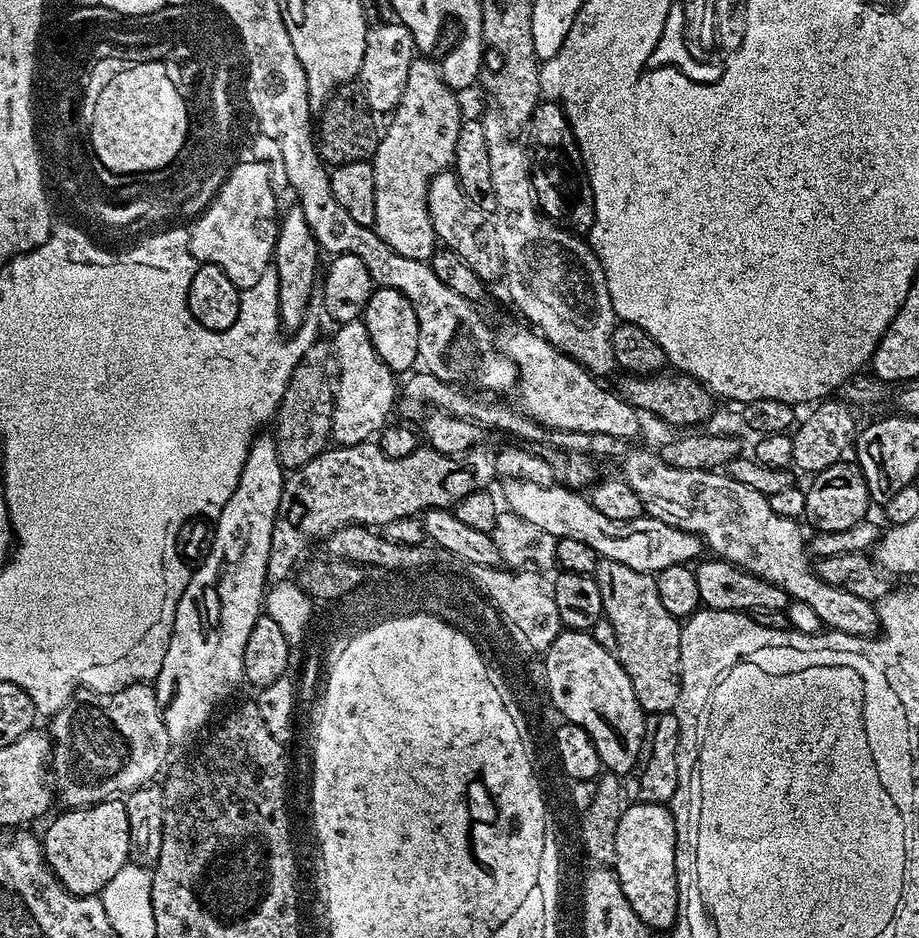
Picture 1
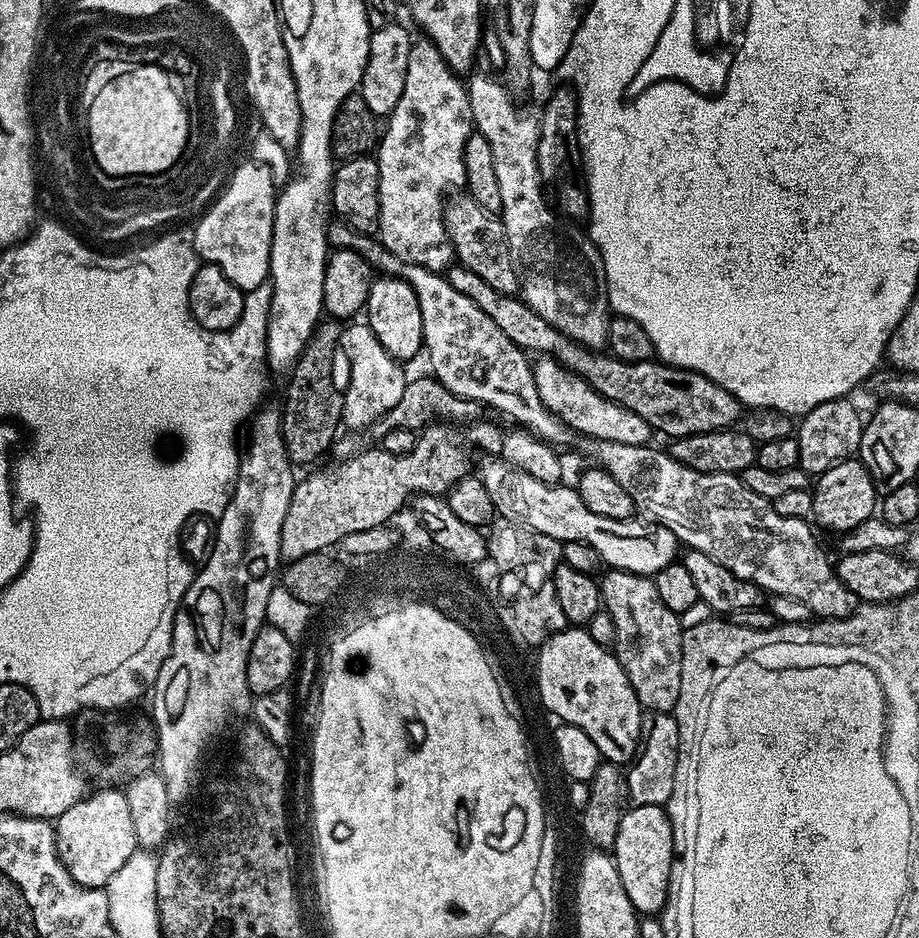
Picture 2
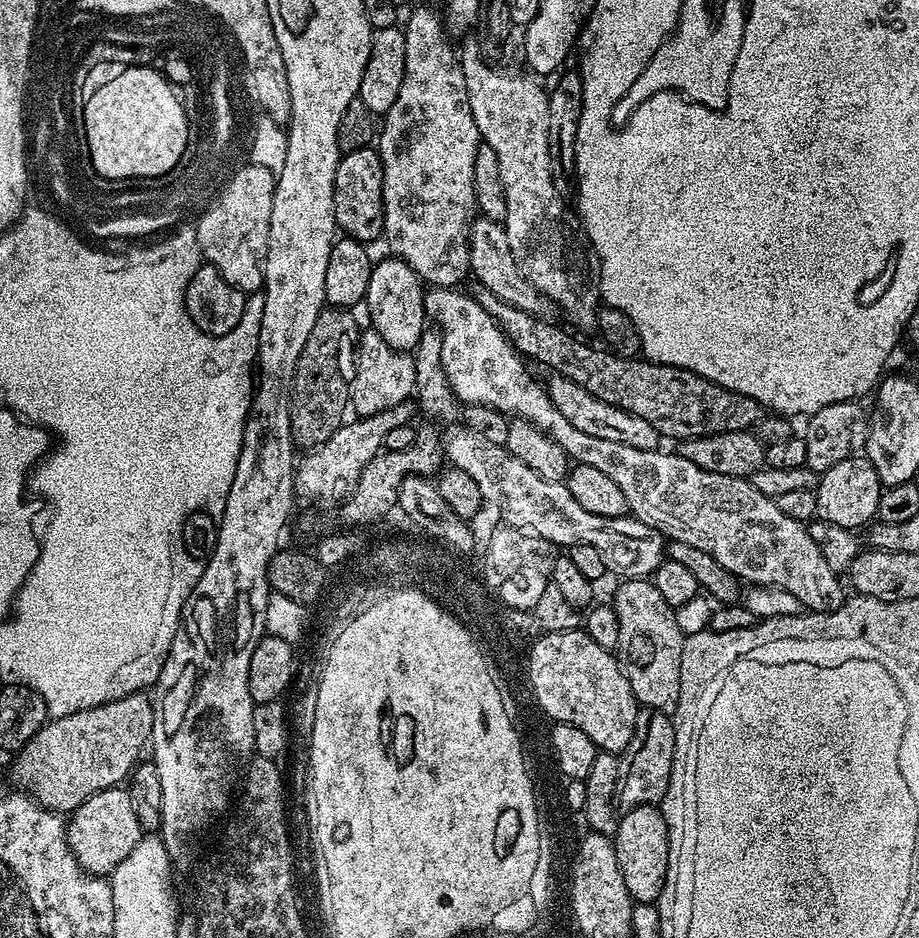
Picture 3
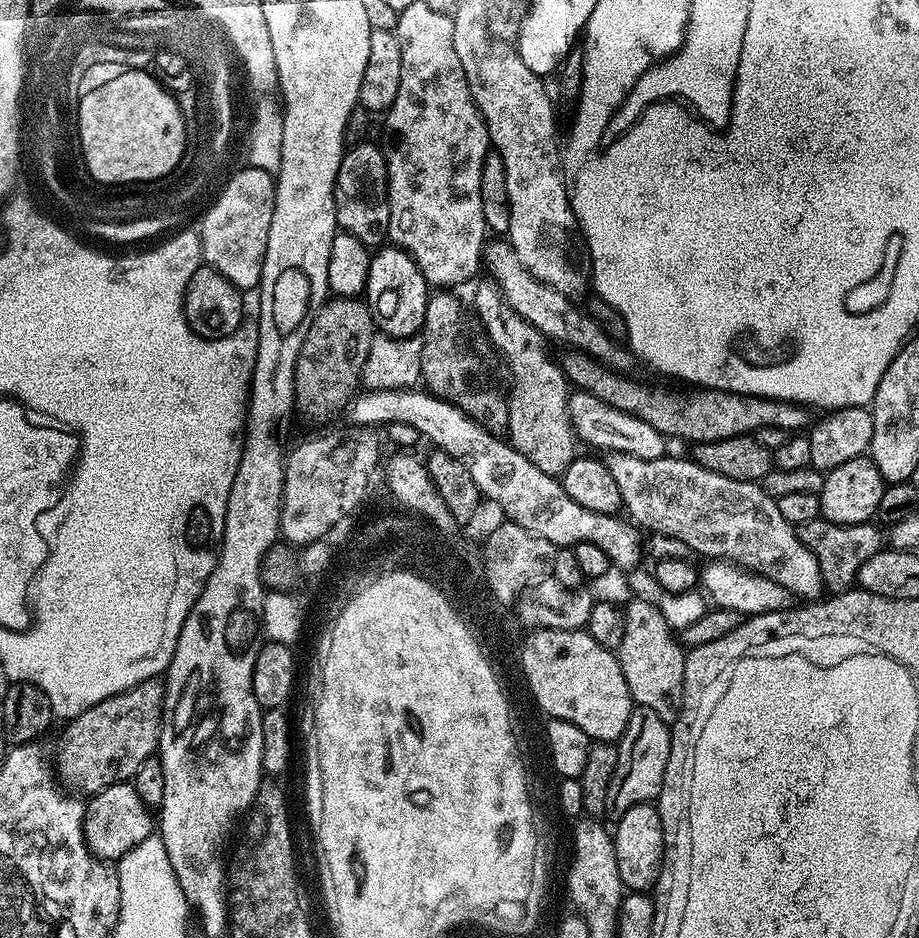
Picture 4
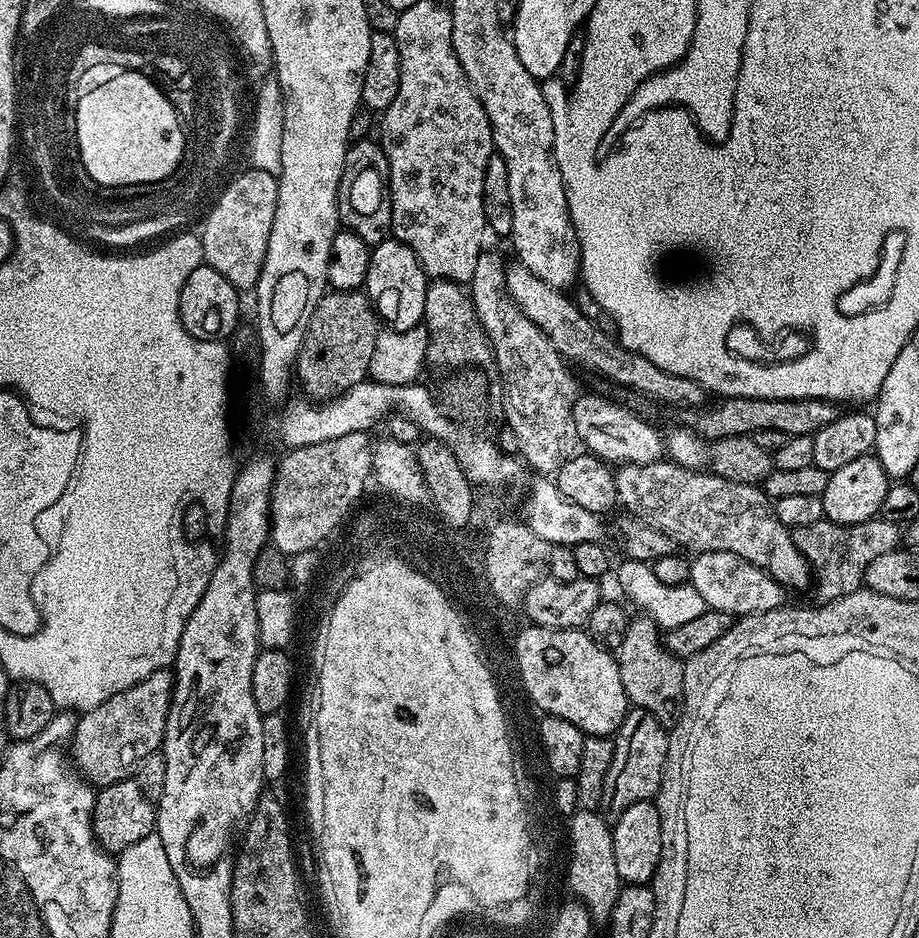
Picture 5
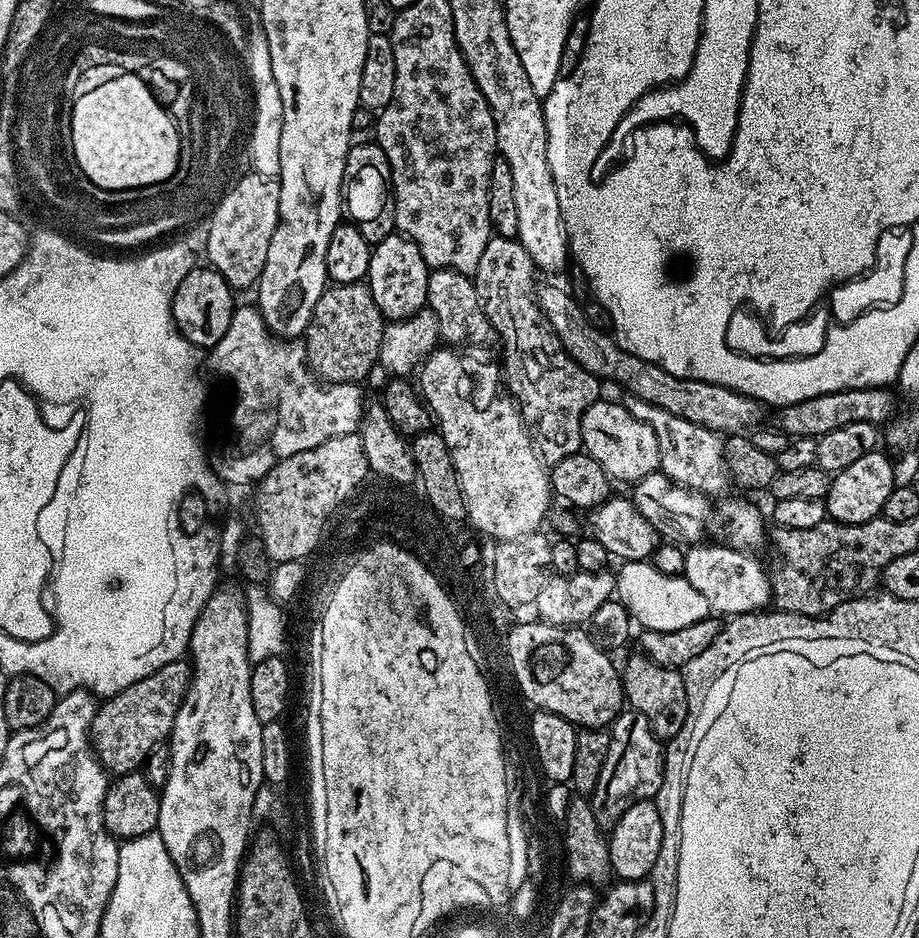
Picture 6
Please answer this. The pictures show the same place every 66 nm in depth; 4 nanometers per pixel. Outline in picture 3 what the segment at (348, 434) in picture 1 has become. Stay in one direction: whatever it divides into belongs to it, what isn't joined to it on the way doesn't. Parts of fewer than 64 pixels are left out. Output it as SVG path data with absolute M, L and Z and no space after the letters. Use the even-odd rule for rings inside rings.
M363 332L358 336L360 349L356 352L356 373L350 376L350 408L357 417L373 416L390 406L405 403L416 386L415 359L409 353L391 348L378 333Z

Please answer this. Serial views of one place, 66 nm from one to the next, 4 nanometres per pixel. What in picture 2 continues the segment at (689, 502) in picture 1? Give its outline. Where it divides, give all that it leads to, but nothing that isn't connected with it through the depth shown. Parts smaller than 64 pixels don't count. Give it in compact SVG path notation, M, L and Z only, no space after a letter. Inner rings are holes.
M585 436L579 441L580 448L588 456L593 456L595 463L604 468L614 478L614 482L622 485L622 490L634 498L637 513L645 521L666 526L677 538L681 545L687 546L693 552L701 552L714 562L724 564L738 578L753 580L765 593L772 596L789 596L812 612L813 617L821 620L841 620L851 616L858 607L856 595L849 588L842 586L836 576L833 561L828 561L822 545L816 541L812 533L813 525L808 520L798 518L782 518L778 510L774 510L772 501L754 494L744 485L739 475L727 472L699 472L690 470L690 466L682 466L682 462L668 455L667 451L660 452L648 444L626 446L626 442L610 442L595 440L593 436Z

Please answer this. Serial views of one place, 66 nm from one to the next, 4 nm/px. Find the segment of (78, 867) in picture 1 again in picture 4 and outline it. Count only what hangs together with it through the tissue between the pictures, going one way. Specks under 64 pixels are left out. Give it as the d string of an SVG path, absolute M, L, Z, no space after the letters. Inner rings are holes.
M125 782L115 784L109 788L103 788L101 792L95 793L89 800L92 801L87 801L84 810L84 841L88 843L88 848L97 860L119 862L134 845L142 842L142 838L153 835L153 813L150 811L148 805L142 802L142 798L138 798L138 790L134 790L131 783Z

